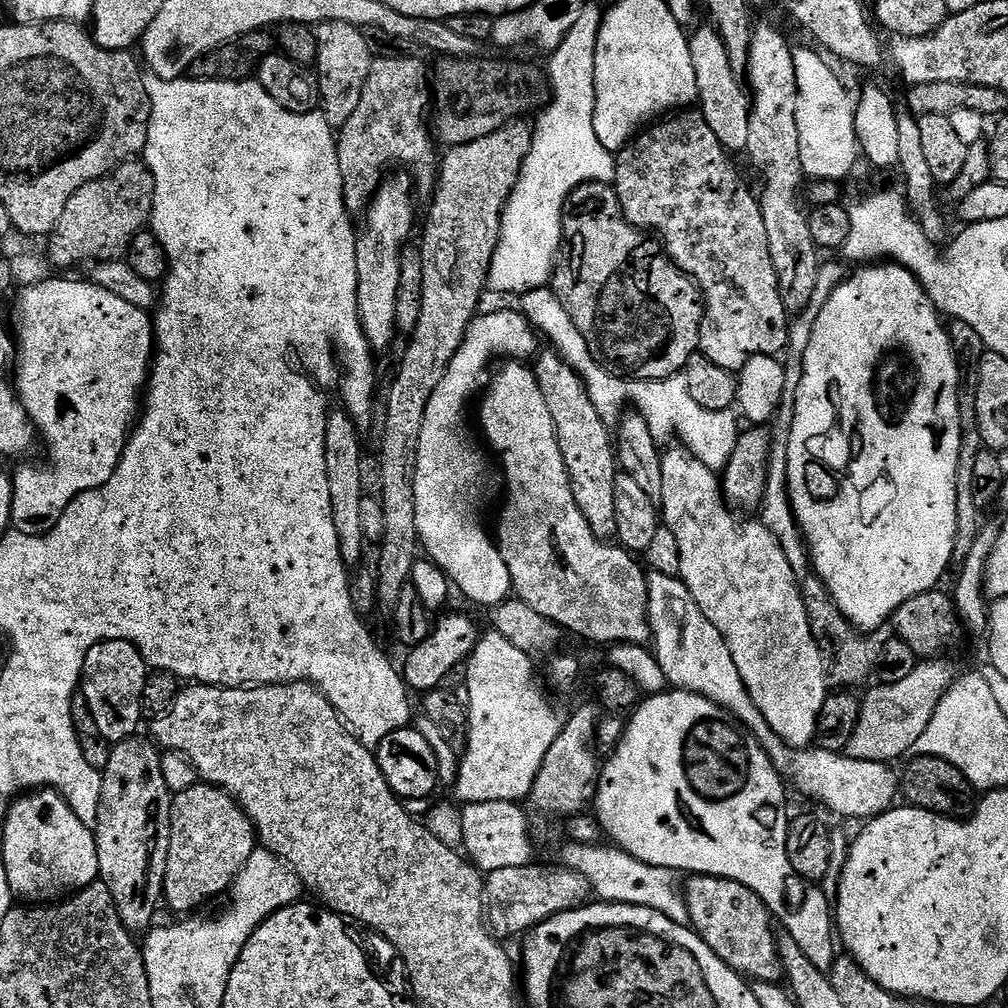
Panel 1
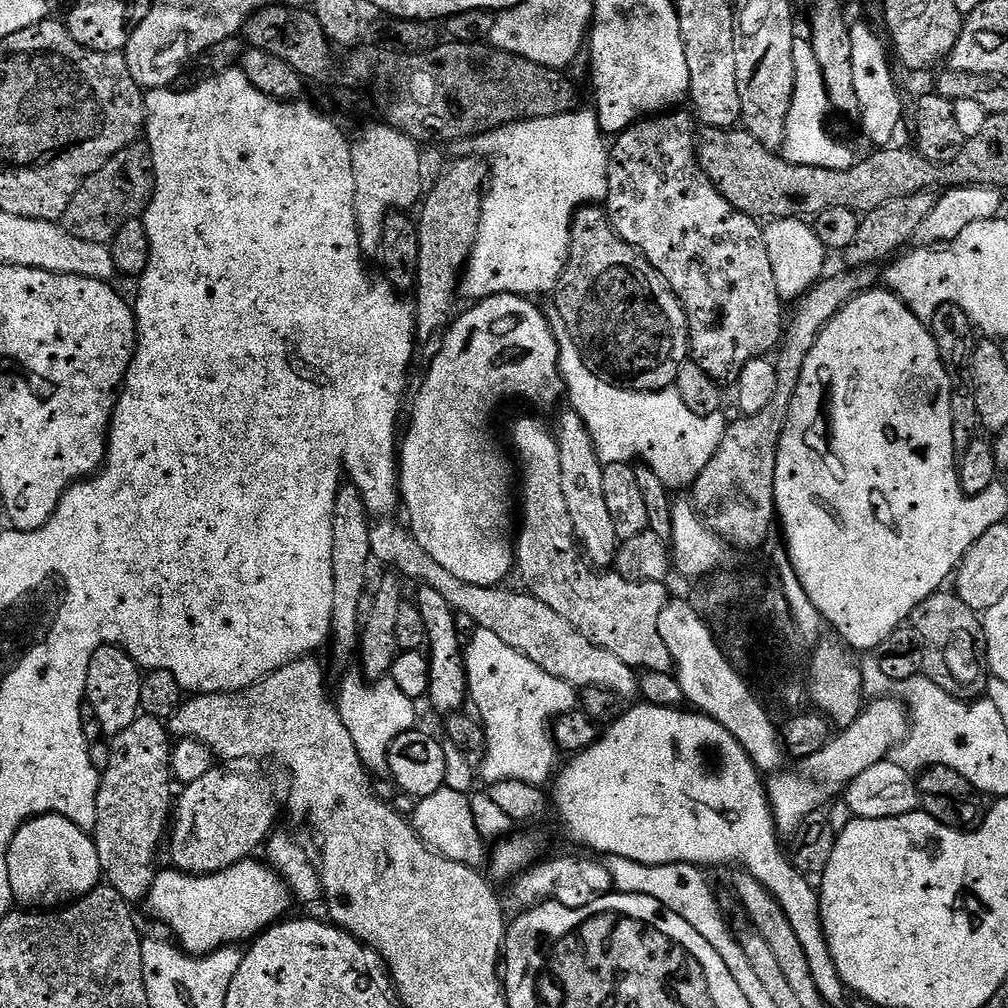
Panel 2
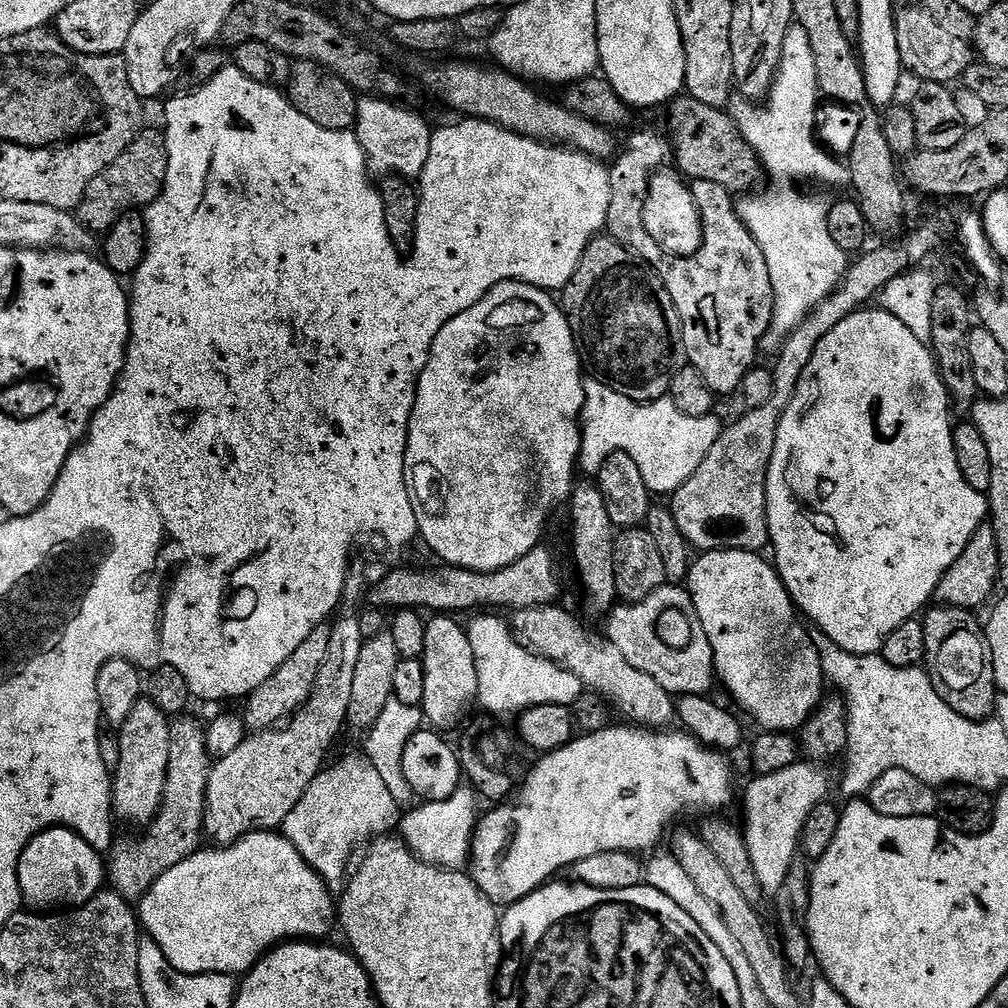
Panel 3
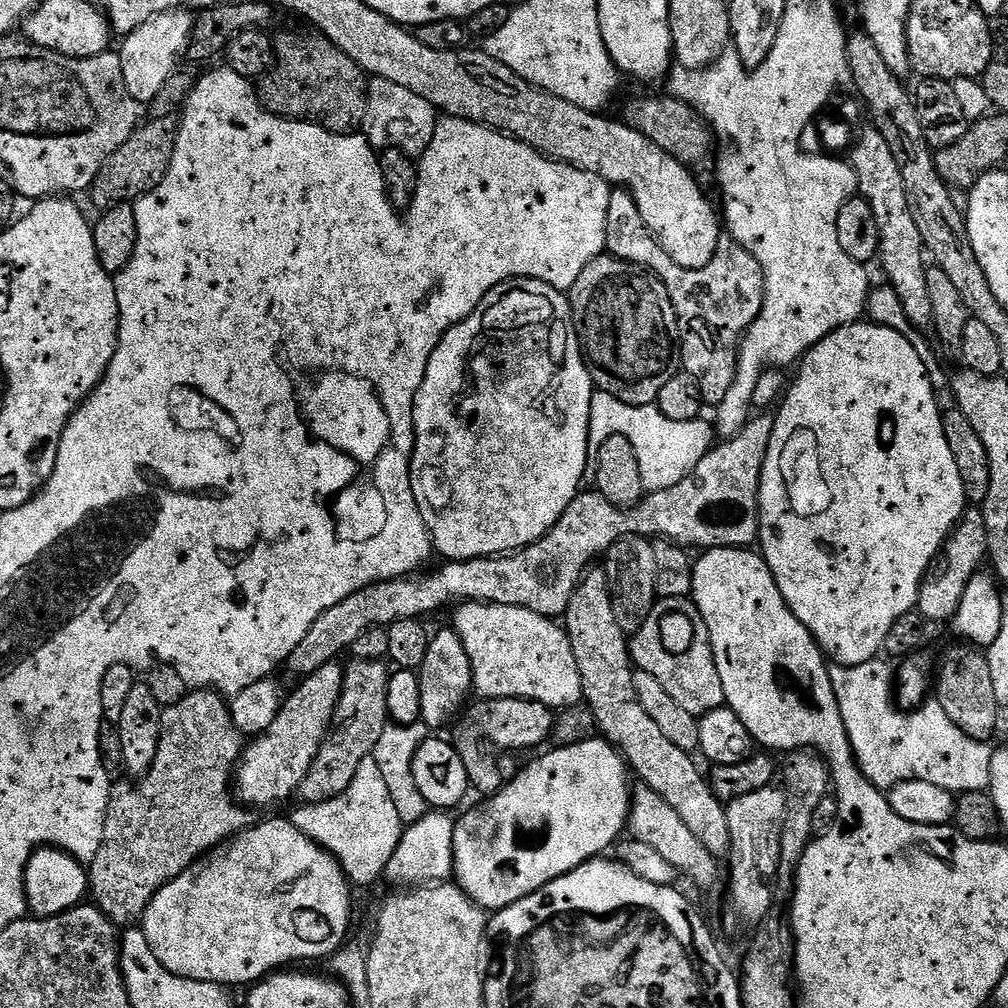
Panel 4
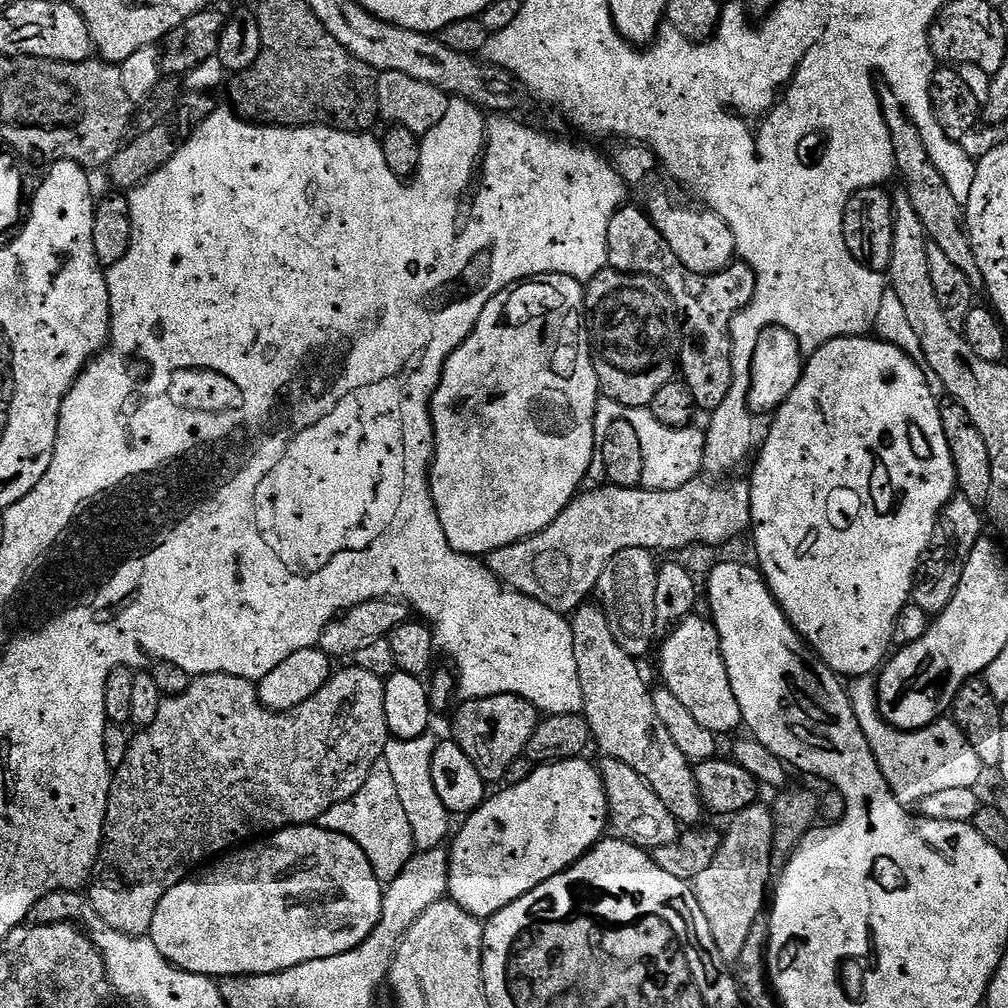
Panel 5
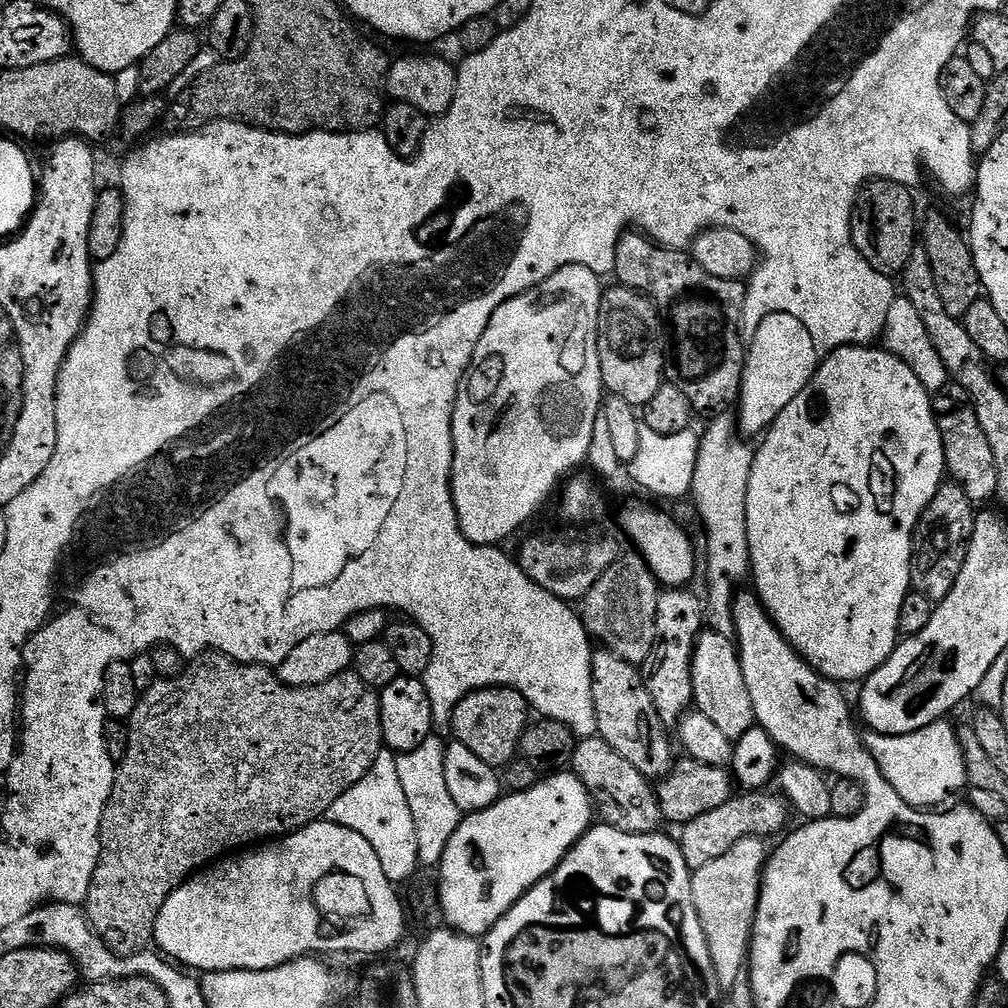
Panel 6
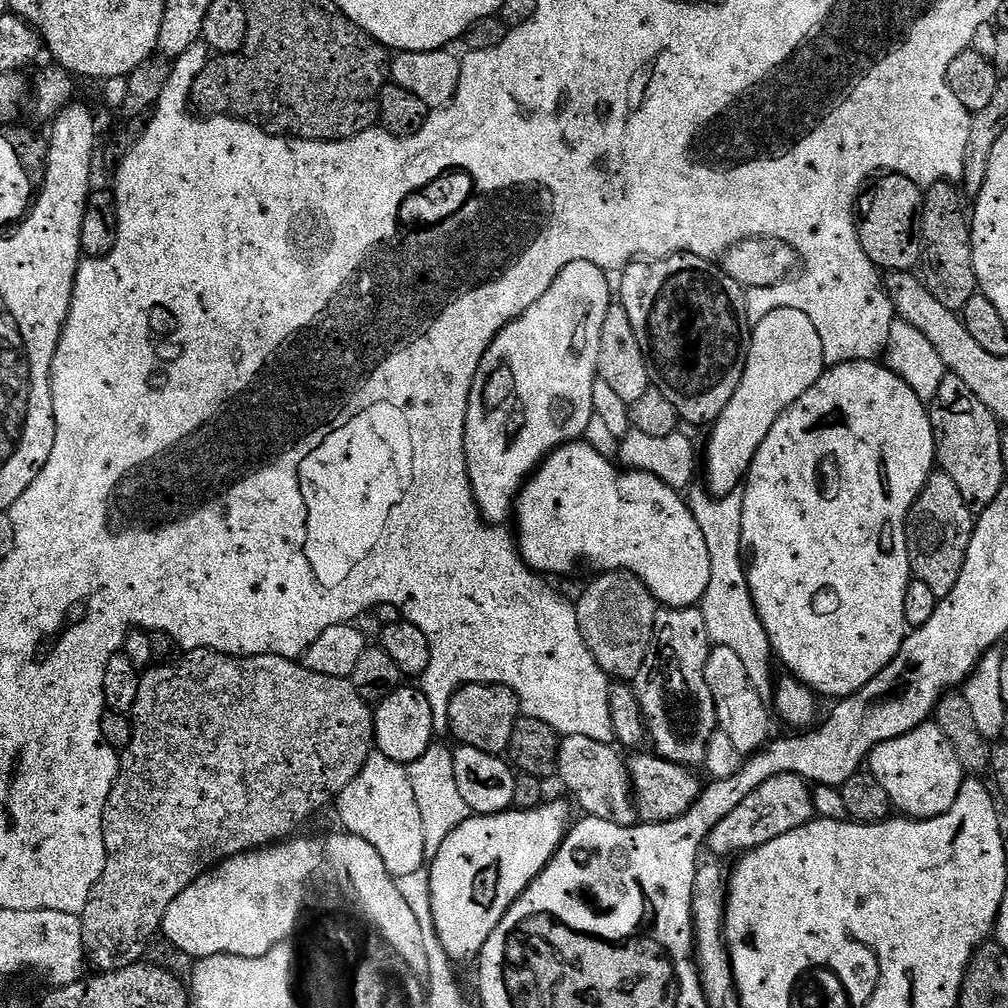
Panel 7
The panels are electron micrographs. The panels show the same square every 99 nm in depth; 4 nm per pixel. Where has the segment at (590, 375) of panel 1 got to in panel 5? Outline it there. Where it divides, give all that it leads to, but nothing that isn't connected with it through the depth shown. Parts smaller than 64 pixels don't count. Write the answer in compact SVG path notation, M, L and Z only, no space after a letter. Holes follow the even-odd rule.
M607 398L601 399L599 411L608 415L609 421L625 420L634 426L638 434L638 442L642 442L642 478L643 487L654 490L678 490L678 486L686 486L686 482L697 479L704 466L704 434L696 426L687 428L671 428L662 426L658 418L654 418L651 407L624 408L618 402Z

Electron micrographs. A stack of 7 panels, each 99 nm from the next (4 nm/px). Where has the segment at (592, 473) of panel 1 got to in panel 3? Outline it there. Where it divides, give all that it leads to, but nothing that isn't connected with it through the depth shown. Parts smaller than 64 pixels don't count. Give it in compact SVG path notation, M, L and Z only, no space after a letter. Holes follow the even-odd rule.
M592 482L577 483L572 489L572 556L576 559L576 572L584 587L584 600L592 612L607 614L617 603L616 575L614 574L614 550L618 532L610 522L604 495Z

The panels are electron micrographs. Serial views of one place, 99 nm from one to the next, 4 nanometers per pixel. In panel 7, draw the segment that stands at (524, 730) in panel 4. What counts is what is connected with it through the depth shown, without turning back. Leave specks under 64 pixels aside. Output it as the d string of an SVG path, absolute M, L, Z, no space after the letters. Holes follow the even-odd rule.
M472 684L453 694L446 727L452 731L457 745L500 756L507 753L510 734L514 734L514 726L520 715L520 703L509 688L498 684Z

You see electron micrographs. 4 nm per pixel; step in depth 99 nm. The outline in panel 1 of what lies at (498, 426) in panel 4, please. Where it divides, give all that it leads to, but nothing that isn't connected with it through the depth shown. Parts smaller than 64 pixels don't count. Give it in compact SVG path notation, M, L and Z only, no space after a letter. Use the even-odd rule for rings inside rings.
M519 310L513 312L488 312L477 315L466 330L462 346L448 363L446 374L442 374L442 382L438 382L434 394L430 394L430 402L426 406L426 414L422 418L422 438L418 438L418 454L414 470L414 518L418 518L418 534L421 549L427 559L439 566L448 575L457 589L464 591L468 600L481 604L485 610L491 610L503 600L513 595L510 570L506 570L506 562L502 562L502 554L496 547L496 541L490 535L490 528L484 525L484 507L488 504L488 495L492 492L492 468L484 457L482 449L476 445L472 432L468 429L468 403L488 368L488 363L495 356L500 358L535 357L536 336L528 319Z

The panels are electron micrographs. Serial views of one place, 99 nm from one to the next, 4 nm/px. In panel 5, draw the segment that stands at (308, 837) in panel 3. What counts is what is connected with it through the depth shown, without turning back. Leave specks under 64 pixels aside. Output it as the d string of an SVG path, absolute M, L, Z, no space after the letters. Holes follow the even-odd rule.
M379 760L374 762L370 778L346 802L338 802L338 806L330 806L326 814L318 821L319 827L342 834L350 838L366 854L372 863L374 874L382 882L398 878L407 862L414 855L412 848L412 832L414 826L410 818L406 818L406 810L402 810L402 802L398 798L398 789L394 786L394 777L390 775L390 766Z

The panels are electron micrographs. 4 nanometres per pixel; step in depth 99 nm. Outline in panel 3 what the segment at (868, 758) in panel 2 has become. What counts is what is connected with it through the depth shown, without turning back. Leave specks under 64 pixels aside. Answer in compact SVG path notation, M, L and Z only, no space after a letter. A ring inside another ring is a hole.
M797 762L794 766L786 766L786 770L778 770L778 774L756 776L753 784L744 792L742 831L746 850L750 850L750 863L754 866L758 886L765 897L775 898L778 890L782 890L782 882L786 882L786 874L790 874L790 866L798 859L800 835L806 818L810 818L812 811L829 799L828 776L824 771L823 767L811 762Z

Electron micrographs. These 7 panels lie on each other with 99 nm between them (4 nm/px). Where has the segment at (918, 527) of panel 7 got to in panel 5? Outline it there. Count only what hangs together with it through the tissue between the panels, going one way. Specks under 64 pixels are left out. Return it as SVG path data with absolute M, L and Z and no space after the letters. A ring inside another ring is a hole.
M953 495L952 501L940 511L936 520L936 529L924 559L916 567L916 578L912 582L911 603L922 606L929 614L939 614L950 606L950 598L954 598L954 590L958 590L958 582L962 582L962 570L974 550L974 546L982 538L980 532L981 509L973 506L964 496Z

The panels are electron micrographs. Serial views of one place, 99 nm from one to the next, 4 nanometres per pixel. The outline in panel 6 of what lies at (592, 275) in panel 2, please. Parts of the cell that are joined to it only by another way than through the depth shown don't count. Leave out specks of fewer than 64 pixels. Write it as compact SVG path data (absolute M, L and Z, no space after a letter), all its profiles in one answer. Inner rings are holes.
M621 287L619 291L620 300L604 298L600 301L600 321L596 331L596 345L602 370L602 382L611 395L622 398L630 405L642 406L650 402L654 394L658 394L660 385L666 380L666 328L661 317L654 314L654 305L647 296L633 292L631 288Z

